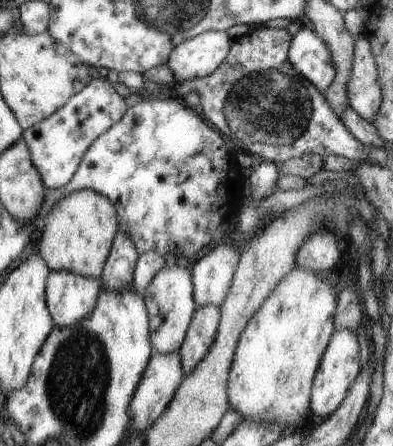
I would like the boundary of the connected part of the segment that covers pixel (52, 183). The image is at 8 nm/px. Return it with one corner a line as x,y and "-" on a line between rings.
106,78
90,79
80,91
70,95
62,107
49,117
22,131
30,159
45,188
58,189
70,180
90,143
106,131
126,111
124,99
116,93

